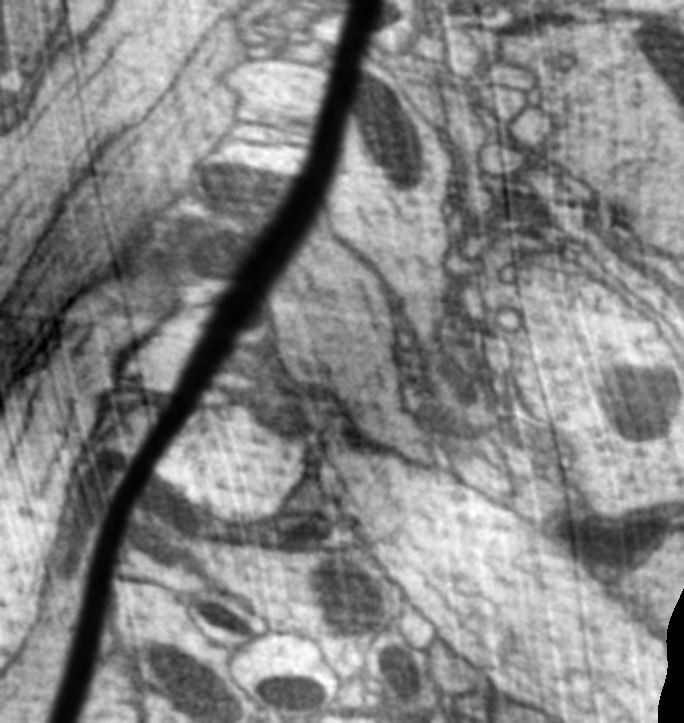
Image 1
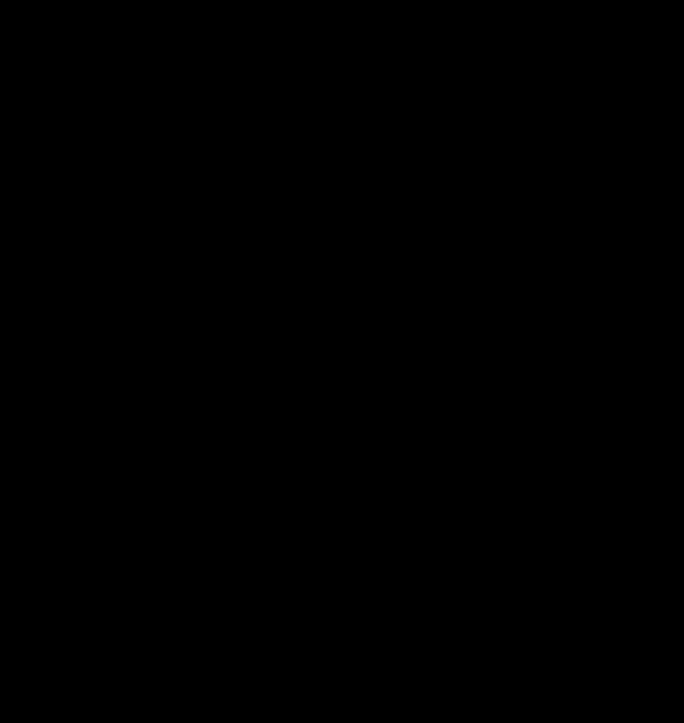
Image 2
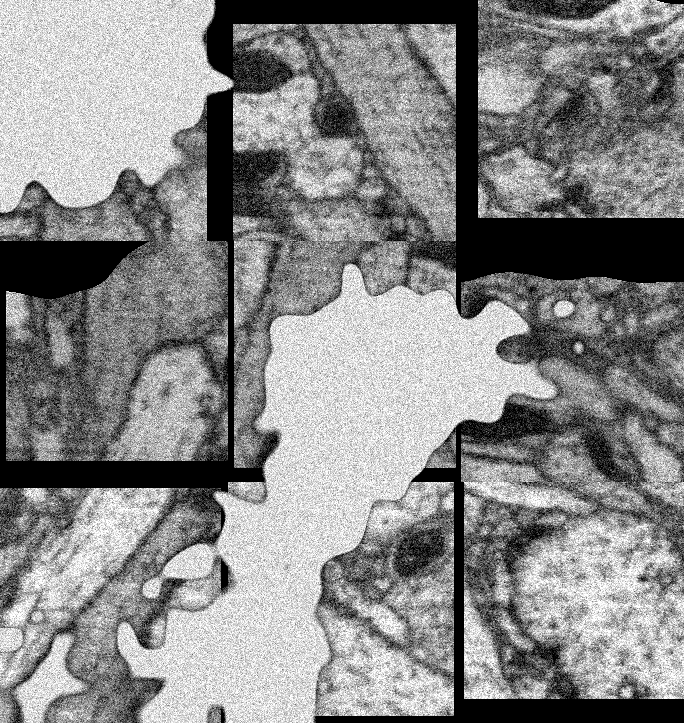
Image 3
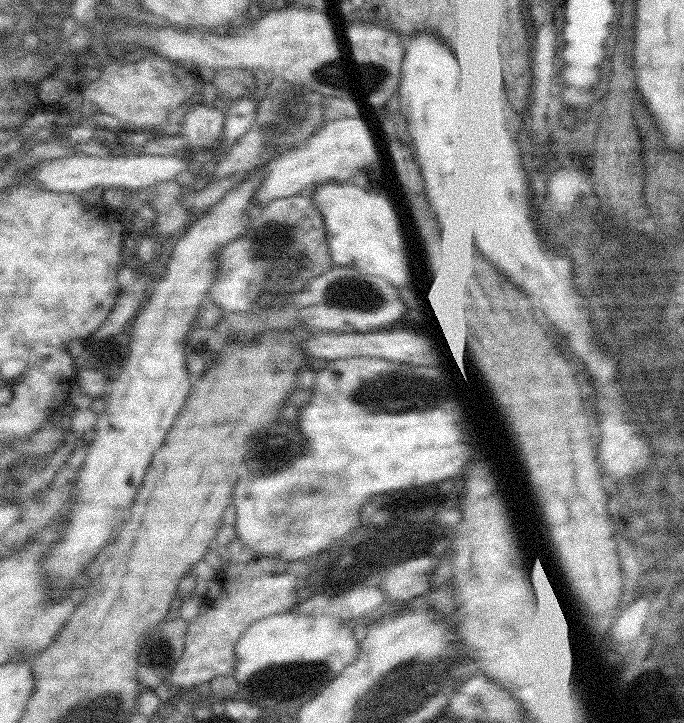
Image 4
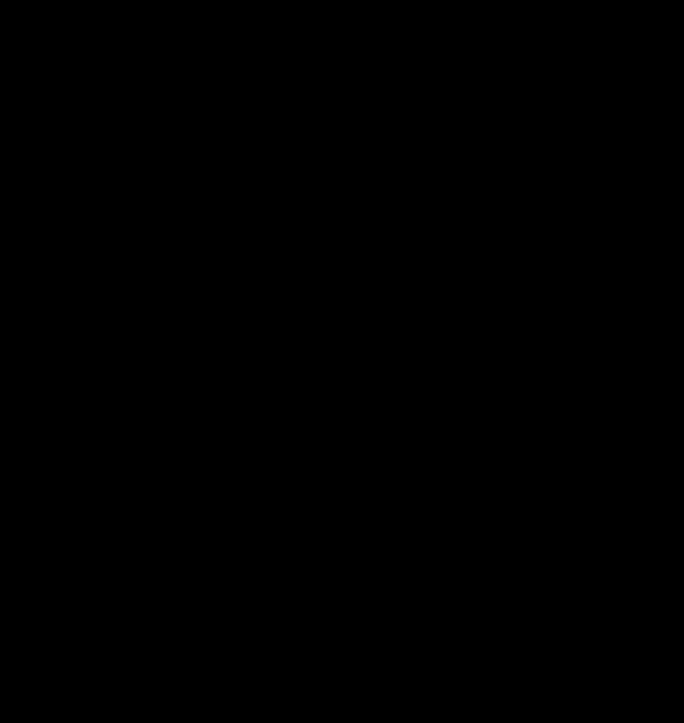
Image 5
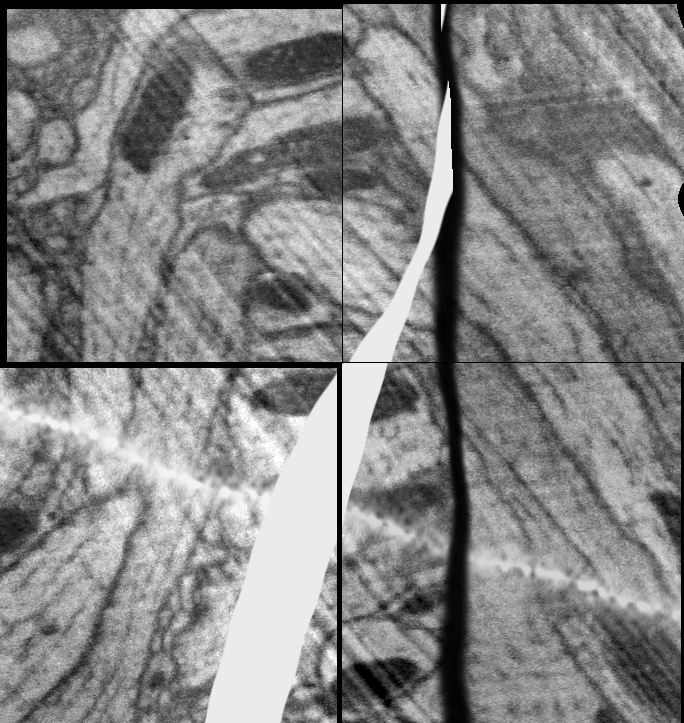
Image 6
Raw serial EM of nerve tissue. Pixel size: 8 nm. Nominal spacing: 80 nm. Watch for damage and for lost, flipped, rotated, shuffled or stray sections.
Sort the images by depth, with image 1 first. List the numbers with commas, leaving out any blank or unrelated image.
1, 6, 3, 4

